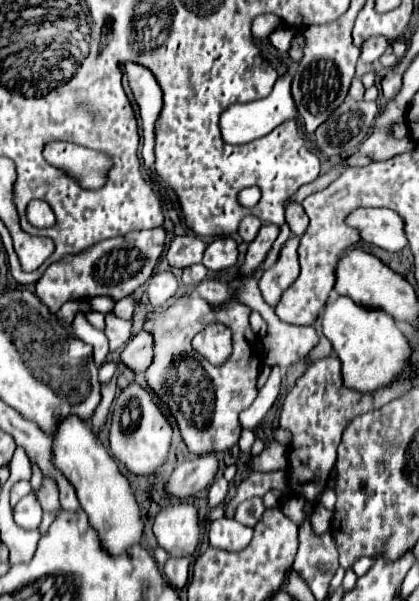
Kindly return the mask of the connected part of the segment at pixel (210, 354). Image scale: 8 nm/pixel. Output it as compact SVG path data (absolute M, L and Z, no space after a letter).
M210 324L198 332L192 340L196 352L200 352L212 366L222 366L232 352L232 332L222 324Z

